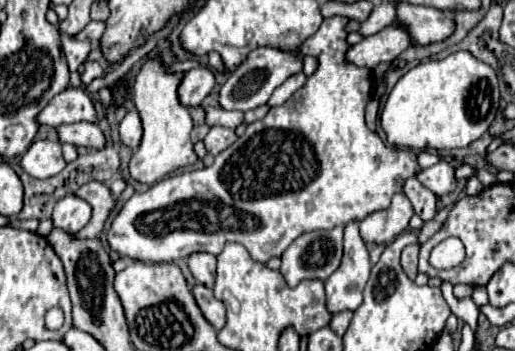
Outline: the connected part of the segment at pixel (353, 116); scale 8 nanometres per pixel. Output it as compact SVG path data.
M345 17L323 21L319 31L301 45L301 53L317 59L317 71L307 77L305 85L287 103L271 107L261 121L247 125L247 131L231 147L221 151L211 167L167 177L145 193L135 193L111 223L107 235L109 247L129 259L163 263L189 257L195 251L219 255L223 245L233 241L241 243L255 261L267 263L271 257L281 257L303 233L333 229L349 223L349 219L361 221L371 213L385 211L389 199L397 191L403 191L405 181L415 177L421 167L417 153L396 147L393 151L375 131L367 129L365 107L373 93L373 71L345 59L351 47L347 43L347 23L349 19Z

